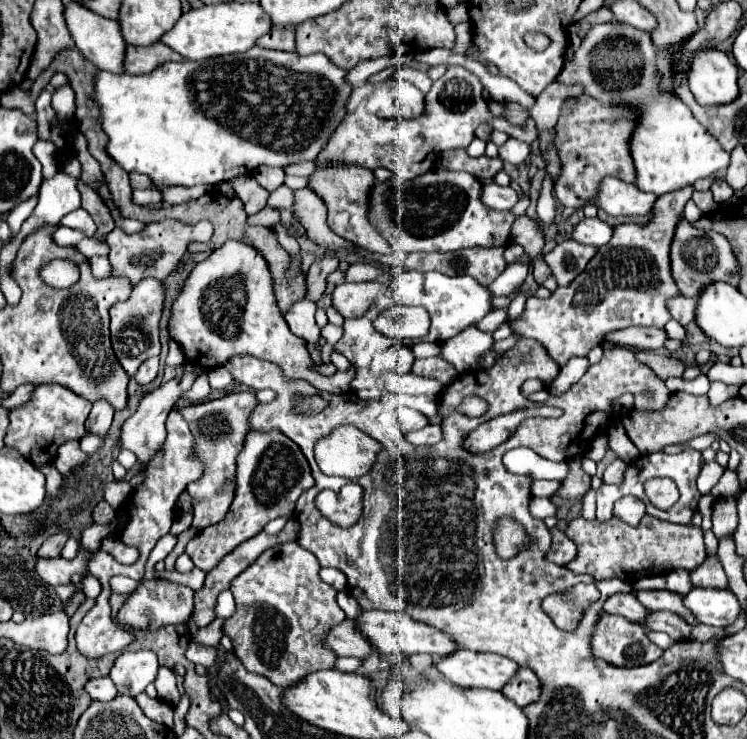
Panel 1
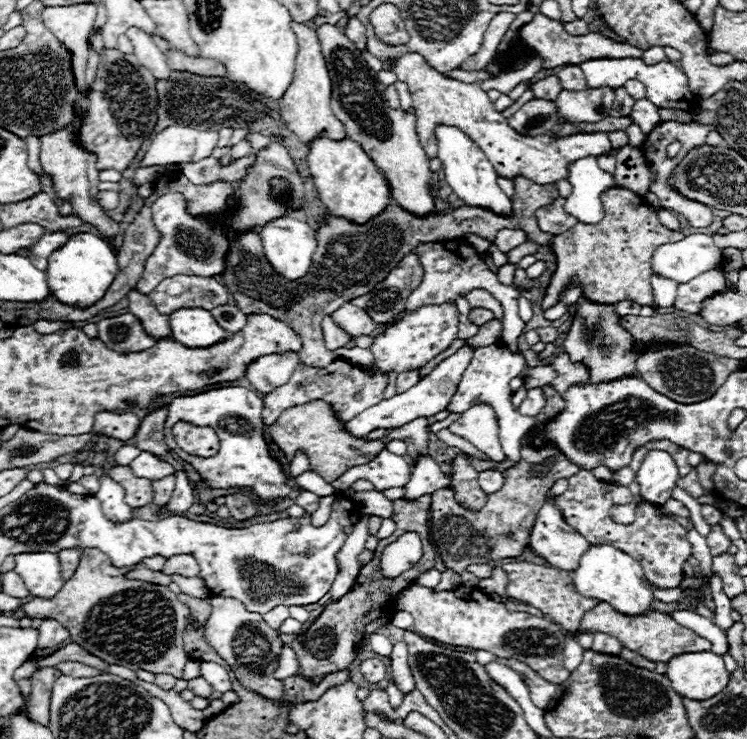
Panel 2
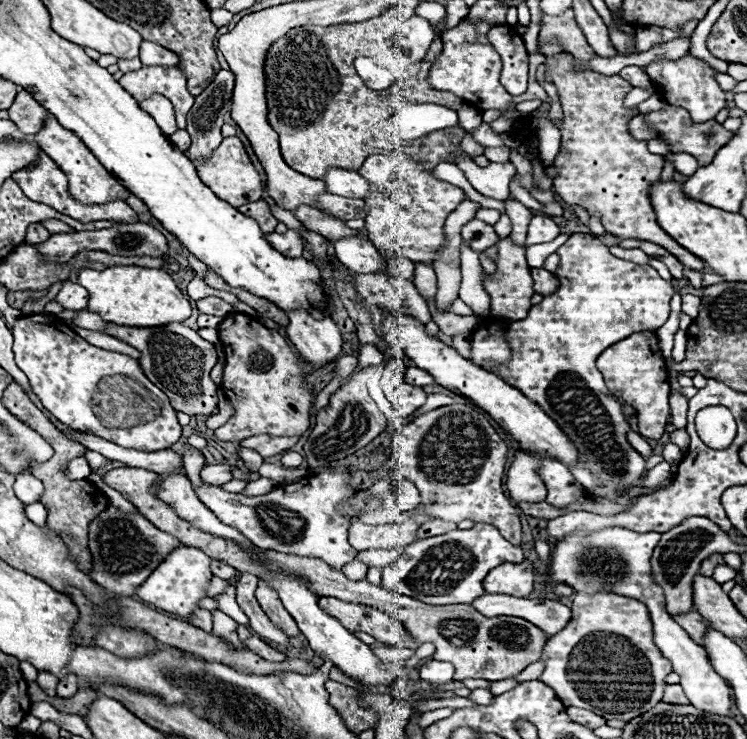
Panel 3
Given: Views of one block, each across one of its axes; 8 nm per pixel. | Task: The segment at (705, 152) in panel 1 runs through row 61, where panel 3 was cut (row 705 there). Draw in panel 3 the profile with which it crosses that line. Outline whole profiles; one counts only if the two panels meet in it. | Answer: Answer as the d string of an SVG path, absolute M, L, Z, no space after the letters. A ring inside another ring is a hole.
M576 592L570 624L556 636L550 636L544 646L542 660L546 662L546 670L538 680L550 686L556 692L556 696L568 706L596 712L606 720L628 722L634 716L652 710L662 700L666 686L664 678L672 672L670 662L662 658L660 650L652 642L652 634L654 630L648 608L640 600L626 598L614 592L596 592L596 594Z

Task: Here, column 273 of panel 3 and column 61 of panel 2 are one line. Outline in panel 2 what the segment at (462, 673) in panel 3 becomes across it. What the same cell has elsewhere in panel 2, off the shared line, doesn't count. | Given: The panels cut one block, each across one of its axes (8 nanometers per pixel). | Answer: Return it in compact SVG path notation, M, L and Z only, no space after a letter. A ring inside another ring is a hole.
M72 548L72 550L62 550L60 554L60 566L62 566L62 578L68 580L76 568L78 568L78 562L80 562L80 556L82 556L82 550L80 548Z

